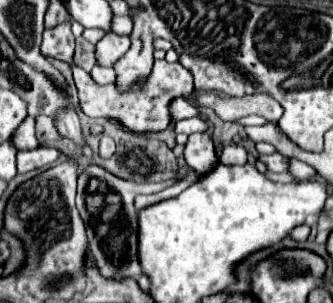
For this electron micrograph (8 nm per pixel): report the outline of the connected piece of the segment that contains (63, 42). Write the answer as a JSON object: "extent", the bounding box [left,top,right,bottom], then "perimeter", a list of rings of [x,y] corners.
{"extent":[42,22,75,62],"perimeter":[[[62,22],[56,28],[44,30],[42,54],[50,58],[58,58],[64,62],[72,62],[75,52],[75,37],[70,32],[70,22]]]}

